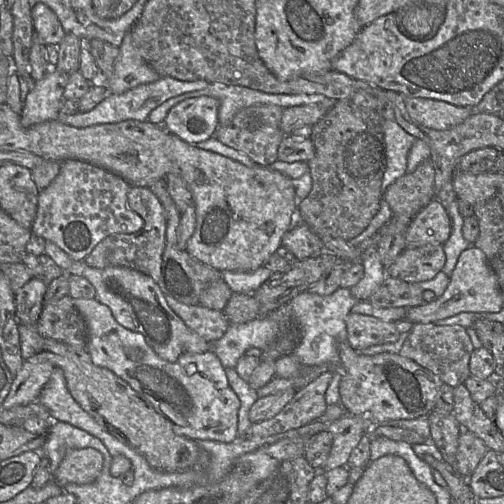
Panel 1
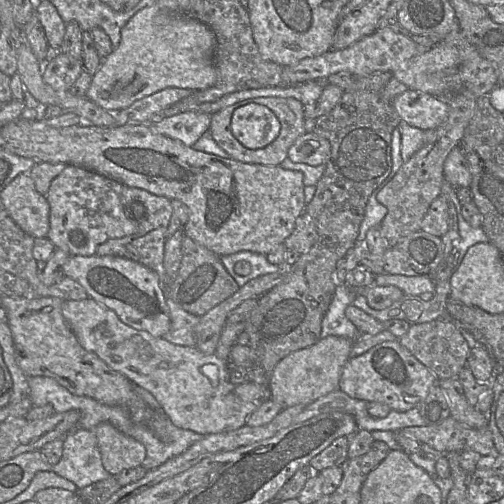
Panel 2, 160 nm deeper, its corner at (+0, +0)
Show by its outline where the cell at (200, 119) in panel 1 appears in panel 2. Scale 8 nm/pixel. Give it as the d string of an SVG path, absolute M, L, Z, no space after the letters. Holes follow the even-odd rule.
M185 111L149 123L155 133L167 136L191 147L210 128L211 115Z

